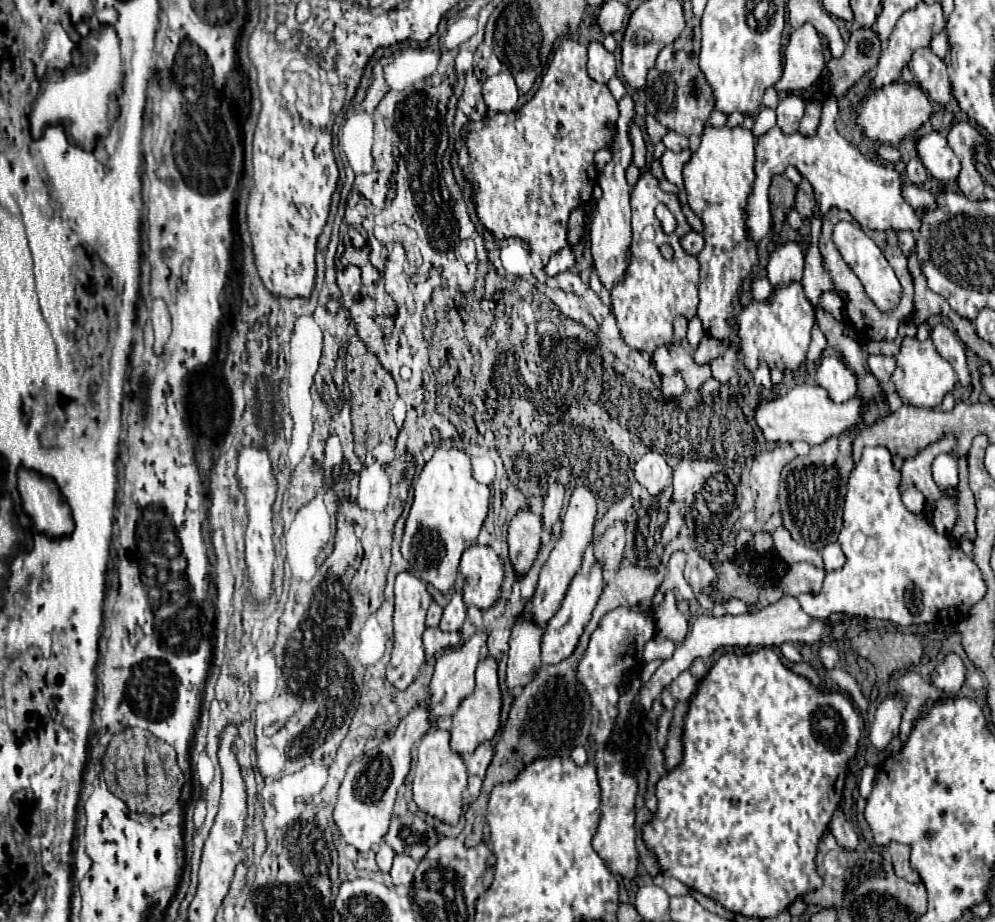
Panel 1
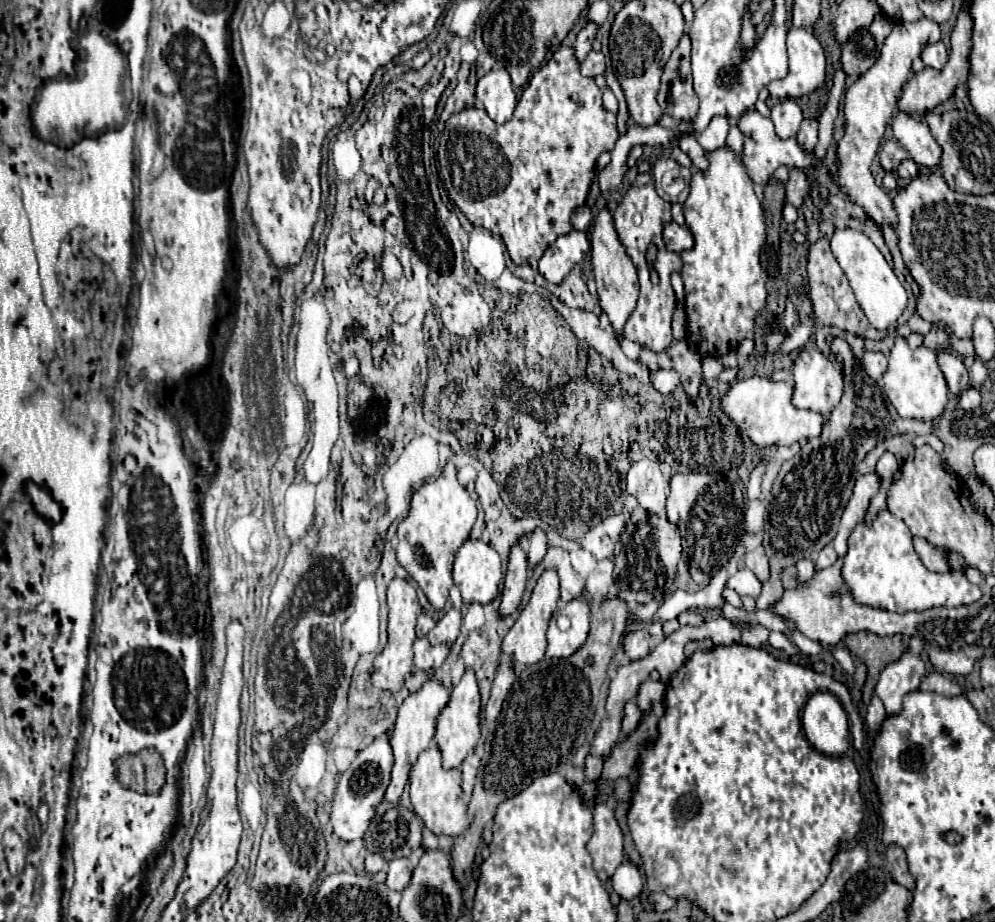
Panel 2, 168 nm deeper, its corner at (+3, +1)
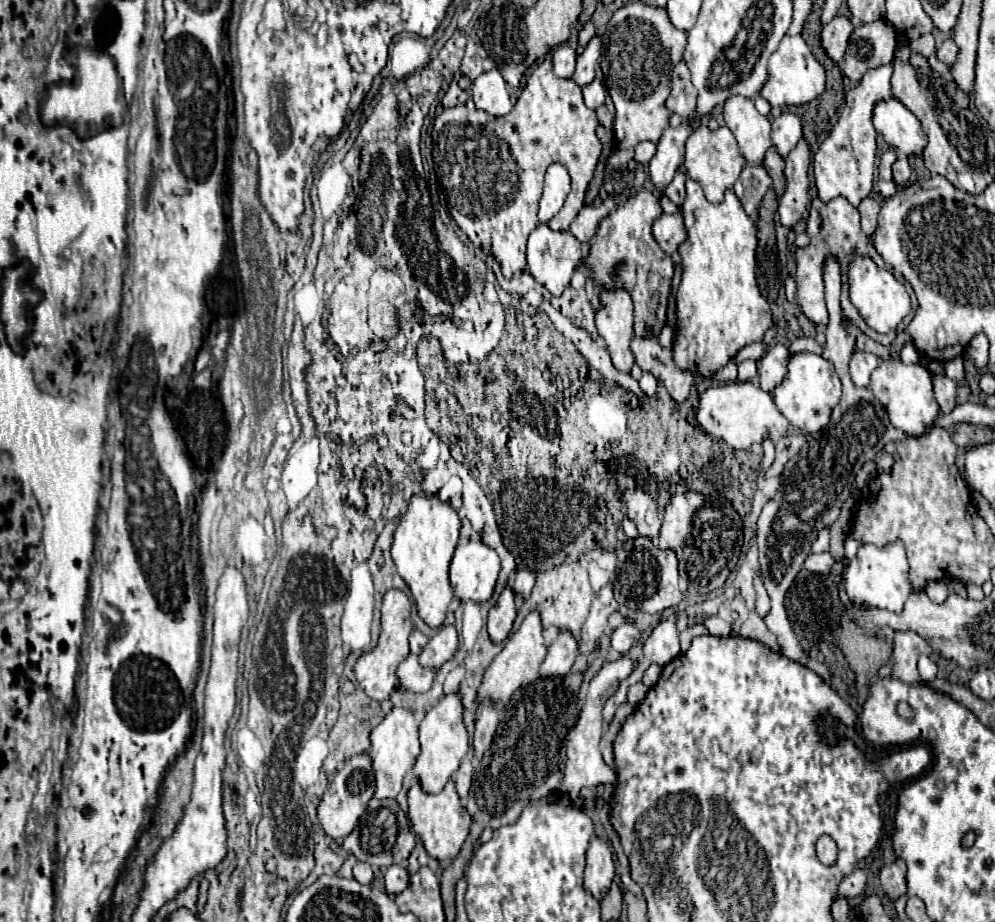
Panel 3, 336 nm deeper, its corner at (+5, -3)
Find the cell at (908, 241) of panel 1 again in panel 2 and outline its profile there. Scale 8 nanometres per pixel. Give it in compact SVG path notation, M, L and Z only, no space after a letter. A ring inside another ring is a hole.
M922 17L916 23L894 25L892 33L886 37L882 45L882 53L878 61L858 81L854 81L846 91L846 99L844 99L846 133L838 143L840 165L834 173L834 183L840 193L848 195L854 203L864 207L866 213L872 215L872 219L876 219L878 225L896 227L898 219L896 219L896 209L893 207L893 198L888 193L884 193L882 187L874 183L870 165L880 145L880 139L884 135L884 127L890 115L898 111L896 101L898 101L900 89L912 77L912 59L920 55L920 51L928 45L928 41L930 43L940 41L940 27L936 21L928 17ZM932 27L934 27L934 33L932 33Z

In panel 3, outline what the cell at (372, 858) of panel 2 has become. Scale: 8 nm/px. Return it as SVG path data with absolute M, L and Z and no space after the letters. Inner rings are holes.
M356 863L354 867L354 879L362 885L368 885L372 881L372 867L368 863Z

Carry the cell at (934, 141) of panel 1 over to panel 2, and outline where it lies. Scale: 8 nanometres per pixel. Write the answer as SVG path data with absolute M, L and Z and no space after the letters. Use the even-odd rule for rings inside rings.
M898 113L892 121L892 129L894 129L894 137L898 139L898 143L912 155L912 159L918 165L924 165L924 167L940 165L942 151L926 123L914 119L912 115Z

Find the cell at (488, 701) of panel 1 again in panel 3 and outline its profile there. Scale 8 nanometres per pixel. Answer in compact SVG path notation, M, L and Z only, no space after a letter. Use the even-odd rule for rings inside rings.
M458 693L442 697L422 719L418 727L420 737L420 755L414 763L414 779L422 785L422 791L426 793L438 793L446 785L446 781L452 777L452 773L458 769L460 759L466 755L470 743L468 733L462 721L462 701Z

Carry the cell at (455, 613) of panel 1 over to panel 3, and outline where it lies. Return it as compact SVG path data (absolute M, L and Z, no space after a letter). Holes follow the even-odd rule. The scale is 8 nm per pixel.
M446 625L446 627L440 627L438 633L428 641L428 645L420 653L418 661L422 663L422 667L440 669L448 659L454 657L456 651L458 651L456 629L454 629L454 625Z

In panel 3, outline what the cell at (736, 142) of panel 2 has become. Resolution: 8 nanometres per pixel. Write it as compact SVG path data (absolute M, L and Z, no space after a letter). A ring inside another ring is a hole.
M702 123L686 139L684 165L688 169L688 177L702 185L706 199L710 203L720 203L724 199L724 193L732 189L736 179L740 177L740 171L746 167L746 159L742 159L742 153L738 151L738 143L726 125L718 127L716 131L710 131L708 125Z

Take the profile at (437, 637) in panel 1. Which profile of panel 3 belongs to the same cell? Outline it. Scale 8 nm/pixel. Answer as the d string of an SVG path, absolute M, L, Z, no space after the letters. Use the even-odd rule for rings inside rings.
M408 655L400 665L398 665L398 683L402 689L412 691L412 693L424 693L432 687L434 683L434 669L424 669L418 665L418 655Z

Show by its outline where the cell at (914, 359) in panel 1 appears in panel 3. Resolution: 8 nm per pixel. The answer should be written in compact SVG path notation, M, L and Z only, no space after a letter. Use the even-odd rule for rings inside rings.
M898 357L882 361L882 365L872 375L870 389L874 391L876 399L886 407L890 423L910 437L920 437L940 413L932 391L932 375L922 365L904 365Z

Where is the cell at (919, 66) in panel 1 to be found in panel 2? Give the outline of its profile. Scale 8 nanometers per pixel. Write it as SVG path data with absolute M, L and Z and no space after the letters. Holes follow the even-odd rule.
M942 41L924 47L920 57L922 57L924 65L932 67L932 69L942 69L946 65L946 61L948 61L948 53L946 53L946 47L944 47Z

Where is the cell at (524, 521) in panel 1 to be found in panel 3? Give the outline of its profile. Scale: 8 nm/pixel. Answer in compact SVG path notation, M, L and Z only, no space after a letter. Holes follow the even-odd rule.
M506 587L502 595L498 597L496 605L488 613L488 635L492 643L502 643L510 631L516 617L516 605L514 605L514 593Z

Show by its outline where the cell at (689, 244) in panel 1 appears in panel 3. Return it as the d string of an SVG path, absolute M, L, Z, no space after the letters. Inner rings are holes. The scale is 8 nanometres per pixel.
M662 213L656 221L654 221L654 227L652 227L652 235L656 239L656 243L660 245L660 249L668 255L672 255L686 239L688 239L688 233L684 229L684 219L682 219L682 213L672 213L672 215L666 215Z

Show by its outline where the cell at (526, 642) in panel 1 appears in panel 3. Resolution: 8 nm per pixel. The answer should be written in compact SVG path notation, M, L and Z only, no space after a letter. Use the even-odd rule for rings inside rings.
M484 703L478 711L476 711L476 729L474 729L474 755L478 759L484 757L484 753L490 749L490 743L494 739L496 727L498 727L498 709L490 703Z

